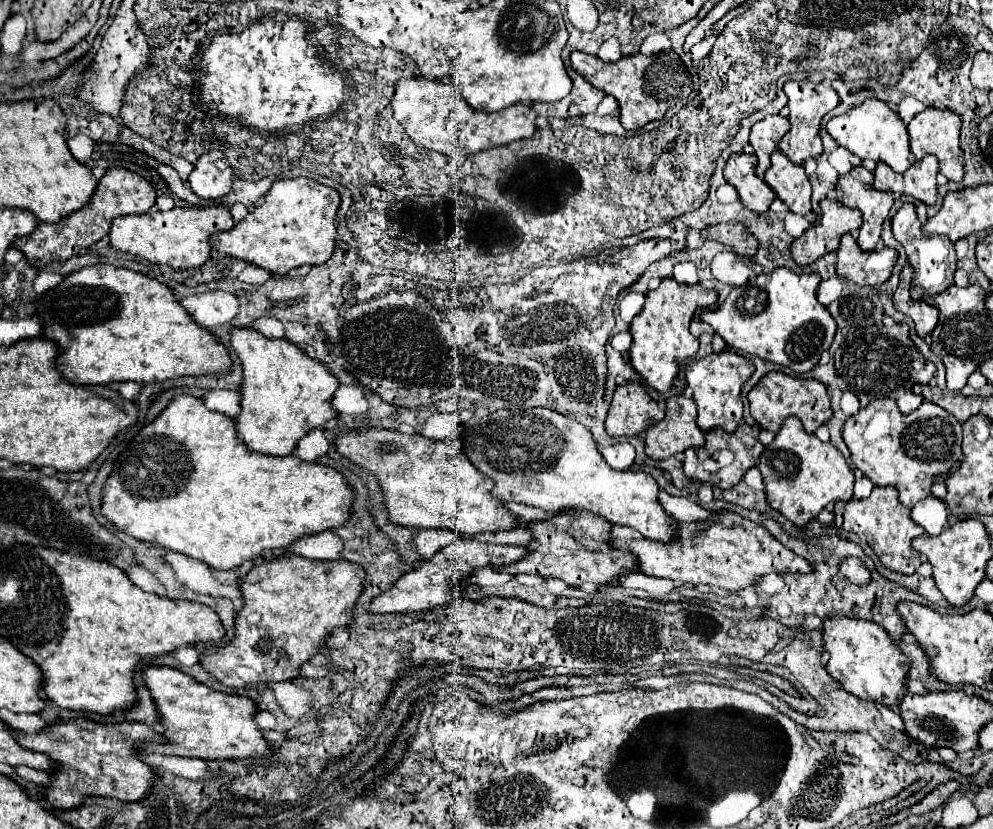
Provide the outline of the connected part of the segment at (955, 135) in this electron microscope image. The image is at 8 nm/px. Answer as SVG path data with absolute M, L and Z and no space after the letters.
M925 109L923 113L915 115L911 123L907 125L909 137L911 137L911 153L915 159L921 159L927 153L937 155L939 159L939 171L955 183L961 183L963 179L963 163L961 163L961 149L959 149L959 129L961 129L961 117L947 109Z

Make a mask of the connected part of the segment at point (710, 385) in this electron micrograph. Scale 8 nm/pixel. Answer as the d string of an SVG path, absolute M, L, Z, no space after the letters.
M727 349L723 353L711 353L705 359L695 359L687 365L685 377L687 385L693 389L693 399L697 403L697 425L701 431L711 431L713 427L721 427L727 433L733 433L743 419L743 401L741 387L755 373L755 367L743 355Z

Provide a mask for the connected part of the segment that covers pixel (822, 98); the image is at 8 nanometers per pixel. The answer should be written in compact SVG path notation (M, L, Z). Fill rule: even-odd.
M787 81L785 83L785 95L789 97L789 121L791 129L785 133L785 137L779 141L779 149L795 163L801 165L809 157L819 157L823 153L821 137L819 137L819 125L825 113L835 109L839 105L839 95L831 85L825 83L813 83L813 81Z

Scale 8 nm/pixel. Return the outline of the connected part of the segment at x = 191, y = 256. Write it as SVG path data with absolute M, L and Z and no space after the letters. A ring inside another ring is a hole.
M151 207L143 215L123 215L113 219L109 239L117 251L139 255L151 263L169 265L173 269L191 269L209 259L209 237L219 231L229 231L233 225L227 207L173 207L171 211Z

